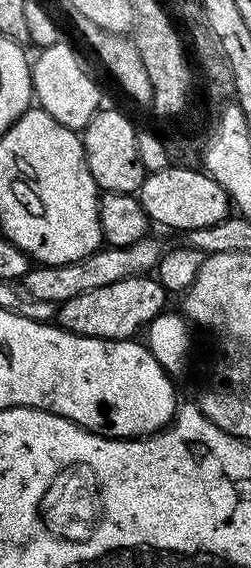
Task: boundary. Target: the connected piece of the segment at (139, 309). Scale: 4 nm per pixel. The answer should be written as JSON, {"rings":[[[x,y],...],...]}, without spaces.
{"rings":[[[137,274],[116,284],[104,284],[93,292],[84,292],[73,300],[64,300],[56,310],[56,322],[69,334],[85,338],[101,338],[104,342],[125,342],[134,334],[145,331],[151,320],[167,309],[168,292],[158,283],[157,277]]]}

